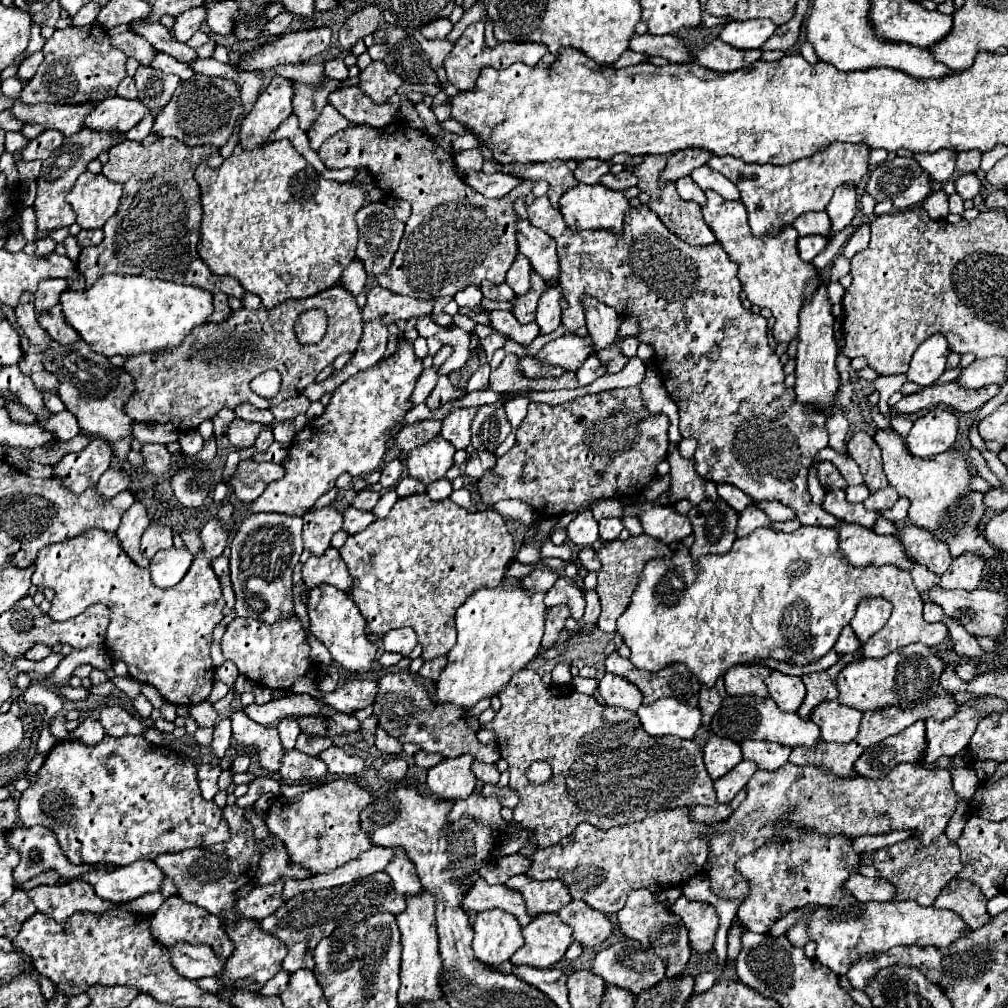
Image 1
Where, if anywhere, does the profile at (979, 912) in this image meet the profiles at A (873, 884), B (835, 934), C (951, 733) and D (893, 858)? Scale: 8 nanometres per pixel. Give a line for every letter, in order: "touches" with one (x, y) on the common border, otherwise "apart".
A: apart
B: touches (954, 912)
C: apart
D: touches (942, 889)

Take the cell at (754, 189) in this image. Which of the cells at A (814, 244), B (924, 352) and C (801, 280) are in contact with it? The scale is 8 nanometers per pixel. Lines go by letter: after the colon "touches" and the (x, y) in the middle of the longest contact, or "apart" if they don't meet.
A: apart
B: apart
C: touches (751, 228)

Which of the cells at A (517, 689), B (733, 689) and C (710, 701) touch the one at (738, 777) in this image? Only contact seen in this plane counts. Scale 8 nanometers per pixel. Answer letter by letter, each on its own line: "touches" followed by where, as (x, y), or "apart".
A: touches (715, 792)
B: apart
C: apart

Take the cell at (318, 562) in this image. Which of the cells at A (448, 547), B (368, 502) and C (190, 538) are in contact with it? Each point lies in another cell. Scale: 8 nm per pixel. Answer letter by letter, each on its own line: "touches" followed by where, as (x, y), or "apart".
A: touches (347, 570)
B: apart
C: apart

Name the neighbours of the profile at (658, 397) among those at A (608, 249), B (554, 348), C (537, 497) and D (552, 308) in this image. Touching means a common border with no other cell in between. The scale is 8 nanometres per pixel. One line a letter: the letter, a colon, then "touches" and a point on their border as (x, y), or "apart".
A: touches (670, 396)
B: apart
C: touches (656, 413)
D: apart

